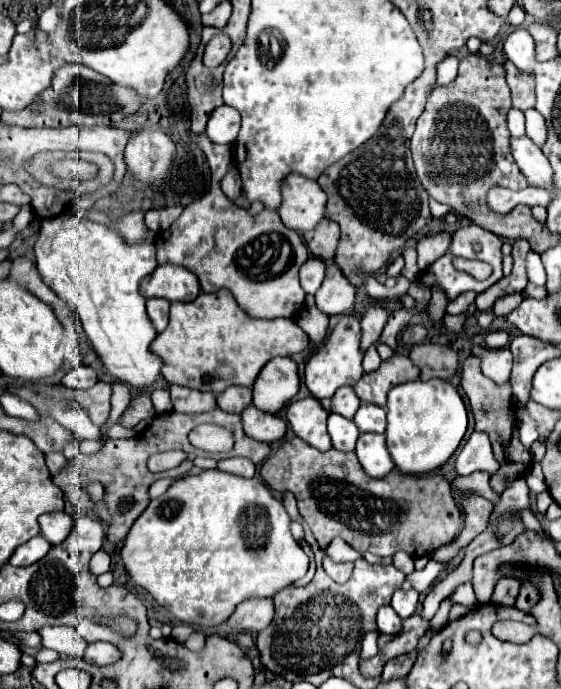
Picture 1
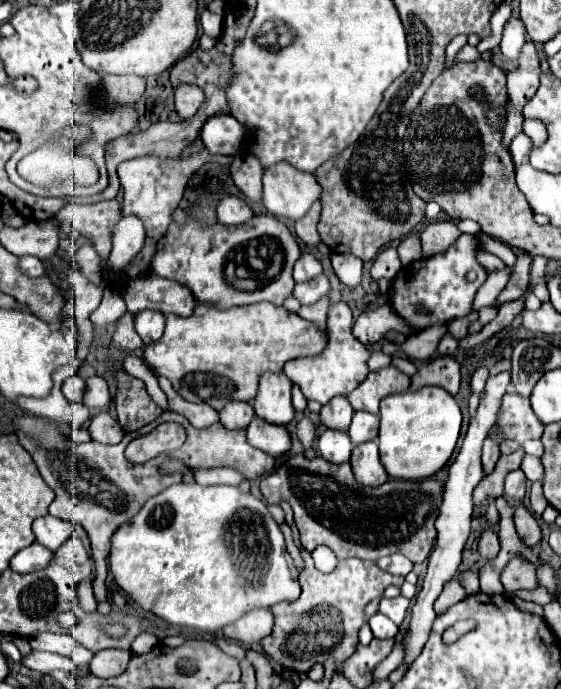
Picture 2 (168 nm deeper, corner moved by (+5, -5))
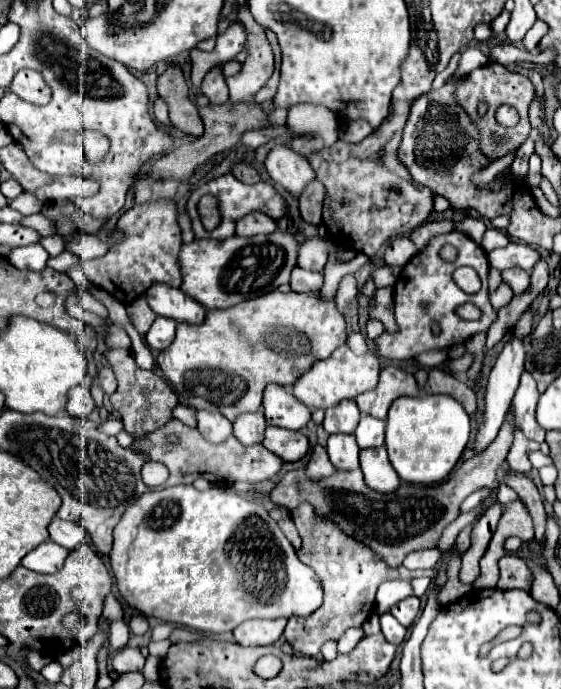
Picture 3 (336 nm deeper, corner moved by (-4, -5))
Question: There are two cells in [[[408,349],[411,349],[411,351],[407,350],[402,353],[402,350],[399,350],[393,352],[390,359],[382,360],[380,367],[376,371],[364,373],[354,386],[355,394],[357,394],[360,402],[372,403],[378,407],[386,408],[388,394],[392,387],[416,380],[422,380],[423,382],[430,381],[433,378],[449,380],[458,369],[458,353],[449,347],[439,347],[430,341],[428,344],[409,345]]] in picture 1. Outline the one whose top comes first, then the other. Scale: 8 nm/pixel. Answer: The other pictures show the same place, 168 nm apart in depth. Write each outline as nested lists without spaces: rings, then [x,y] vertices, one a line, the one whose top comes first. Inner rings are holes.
[[[430,341],[422,344],[412,344],[409,345],[406,353],[408,357],[413,361],[413,364],[420,370],[420,380],[430,381],[433,378],[439,378],[441,380],[449,380],[458,369],[458,353],[453,351],[449,347],[439,347],[438,345]]]
[[[402,350],[393,352],[390,359],[382,360],[376,371],[364,373],[355,384],[354,391],[362,403],[372,403],[386,408],[388,394],[392,387],[408,381],[420,380],[420,370],[408,354]]]

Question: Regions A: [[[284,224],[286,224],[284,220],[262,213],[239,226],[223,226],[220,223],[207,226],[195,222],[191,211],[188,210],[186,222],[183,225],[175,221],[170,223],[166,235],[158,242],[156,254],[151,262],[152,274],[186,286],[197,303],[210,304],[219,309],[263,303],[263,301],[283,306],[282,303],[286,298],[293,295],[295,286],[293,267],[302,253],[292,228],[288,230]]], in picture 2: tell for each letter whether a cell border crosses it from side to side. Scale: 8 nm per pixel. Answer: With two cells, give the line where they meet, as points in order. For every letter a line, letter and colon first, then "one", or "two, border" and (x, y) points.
A: one

